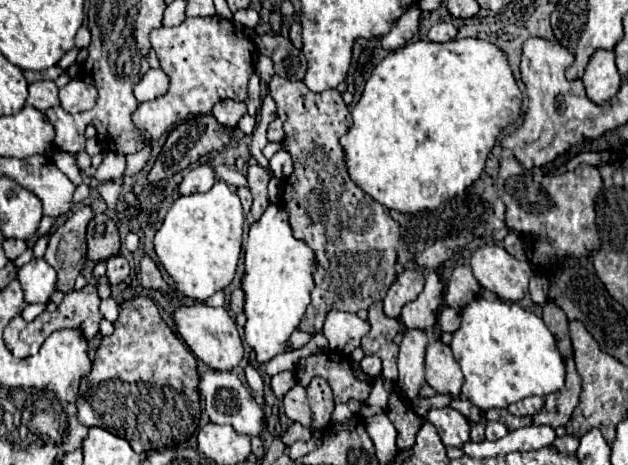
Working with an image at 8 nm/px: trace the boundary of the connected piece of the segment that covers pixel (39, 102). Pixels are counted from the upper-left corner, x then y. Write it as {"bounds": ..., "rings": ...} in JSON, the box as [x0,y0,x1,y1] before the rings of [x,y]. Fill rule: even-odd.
{"bounds":[26,80,60,112],"rings":[[[52,80],[34,82],[34,84],[28,86],[28,90],[30,90],[30,94],[28,94],[26,104],[34,106],[40,112],[60,104],[60,100],[58,100],[58,88],[56,88],[56,84]]]}

